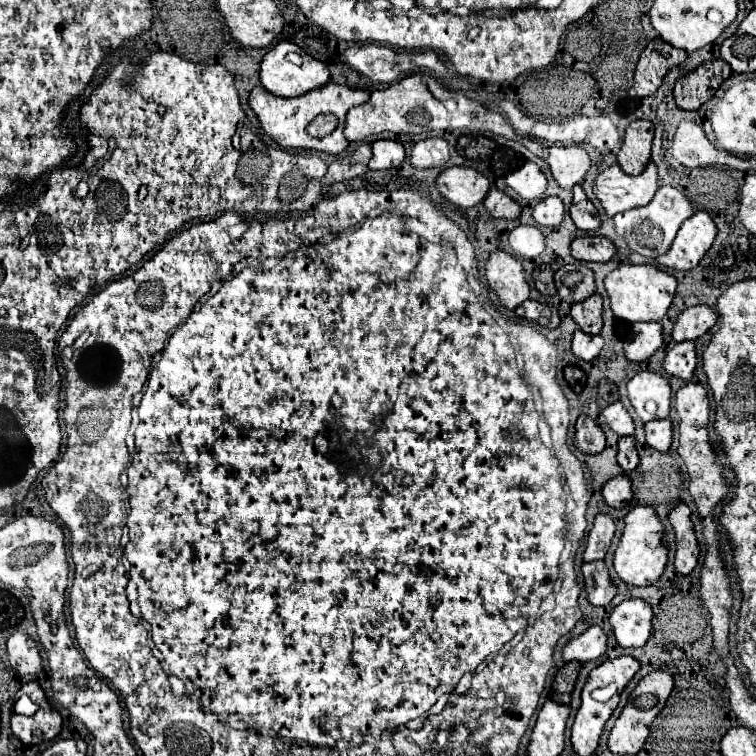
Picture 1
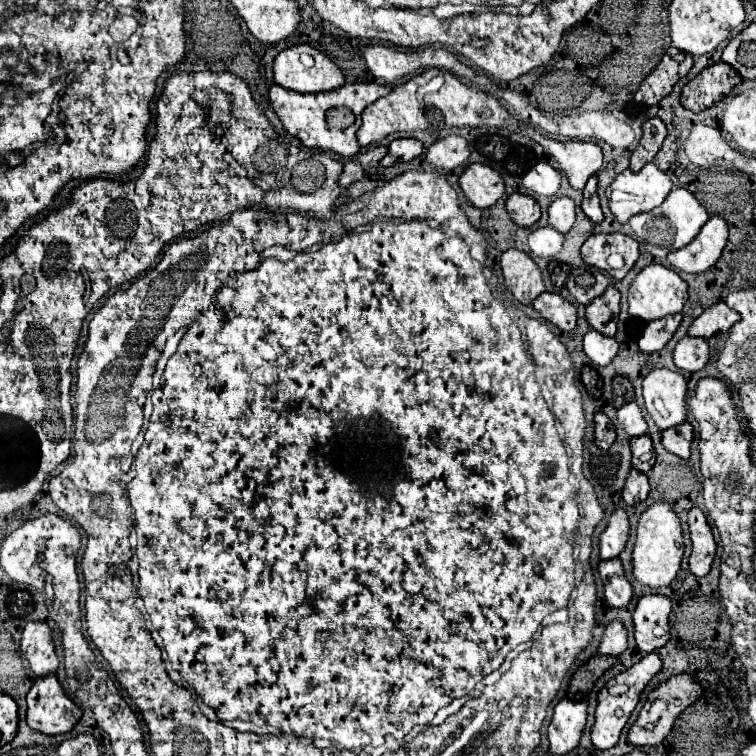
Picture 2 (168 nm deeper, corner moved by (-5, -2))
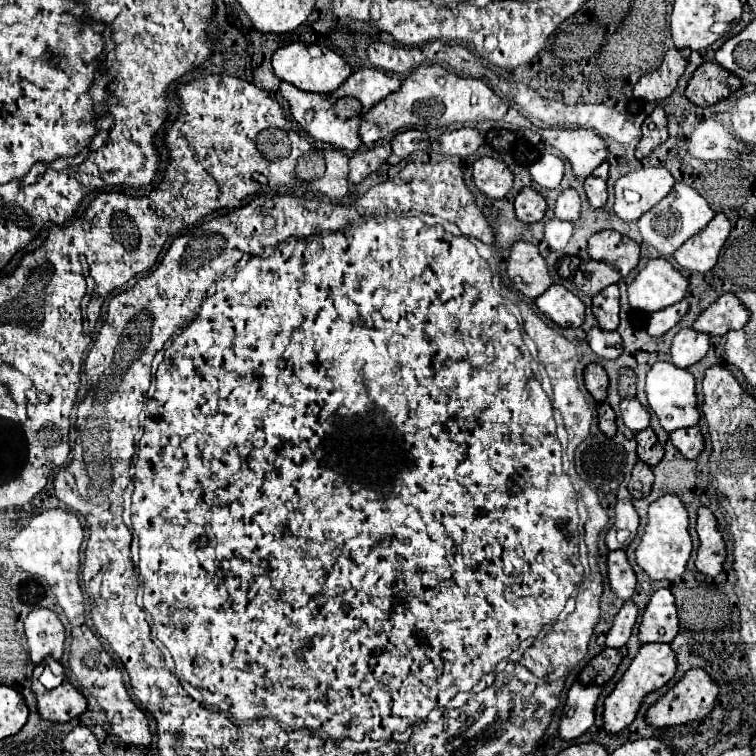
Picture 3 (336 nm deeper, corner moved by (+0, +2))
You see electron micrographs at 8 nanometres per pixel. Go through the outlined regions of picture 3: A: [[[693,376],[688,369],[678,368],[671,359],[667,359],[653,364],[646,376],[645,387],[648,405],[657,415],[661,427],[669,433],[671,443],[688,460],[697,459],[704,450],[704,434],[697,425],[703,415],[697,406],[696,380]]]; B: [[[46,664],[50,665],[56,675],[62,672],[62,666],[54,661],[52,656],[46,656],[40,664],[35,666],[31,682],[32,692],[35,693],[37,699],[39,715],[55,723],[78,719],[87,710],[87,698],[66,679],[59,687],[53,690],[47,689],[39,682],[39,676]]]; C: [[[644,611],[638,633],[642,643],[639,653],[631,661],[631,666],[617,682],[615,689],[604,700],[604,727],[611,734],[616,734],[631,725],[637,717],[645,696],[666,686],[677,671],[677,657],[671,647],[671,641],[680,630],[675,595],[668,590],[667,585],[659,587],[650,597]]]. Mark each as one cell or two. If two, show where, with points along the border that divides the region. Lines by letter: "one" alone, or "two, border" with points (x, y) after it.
A: two, border (696, 425), (679, 428), (669, 433)
B: one
C: two, border (670, 643), (646, 642), (642, 644)

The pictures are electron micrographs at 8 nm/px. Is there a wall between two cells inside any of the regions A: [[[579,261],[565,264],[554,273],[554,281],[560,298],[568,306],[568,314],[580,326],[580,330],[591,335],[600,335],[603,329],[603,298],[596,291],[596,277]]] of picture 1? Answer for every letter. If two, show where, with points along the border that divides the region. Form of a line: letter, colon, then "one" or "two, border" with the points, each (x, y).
A: two, border (596, 291), (581, 301), (568, 306)

